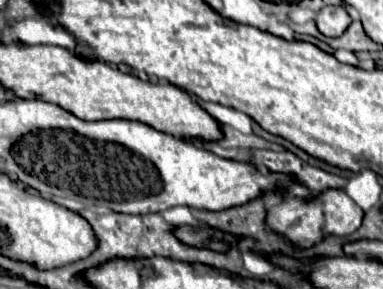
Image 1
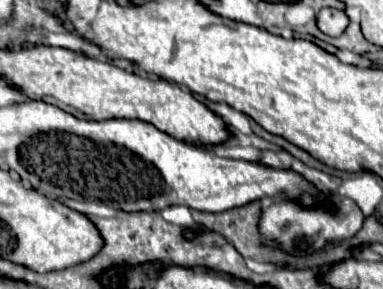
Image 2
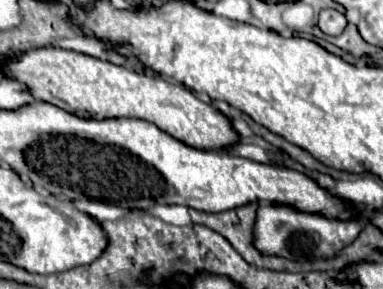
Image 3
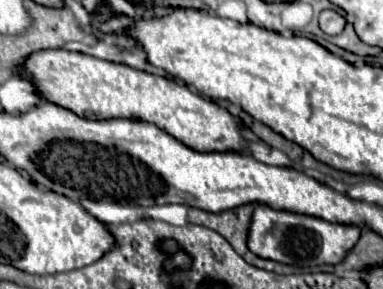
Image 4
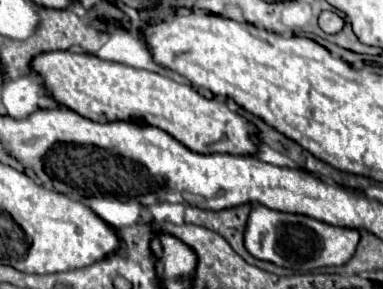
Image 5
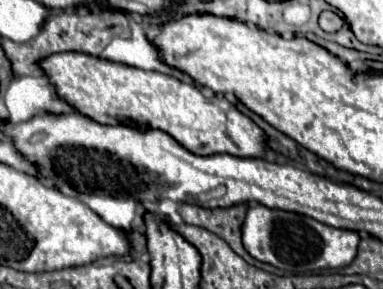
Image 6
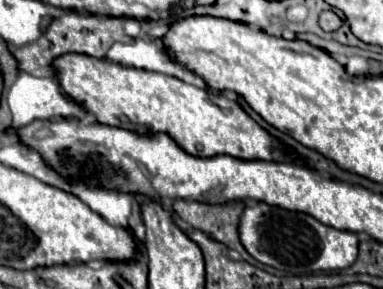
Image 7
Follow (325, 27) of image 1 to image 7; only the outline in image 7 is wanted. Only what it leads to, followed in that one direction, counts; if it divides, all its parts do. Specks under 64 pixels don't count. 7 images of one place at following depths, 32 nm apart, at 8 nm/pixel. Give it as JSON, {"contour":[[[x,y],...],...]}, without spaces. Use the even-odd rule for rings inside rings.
{"contour":[[[332,10],[320,14],[320,28],[322,28],[324,32],[334,32],[334,30],[338,30],[340,26],[342,26],[342,20],[340,20]]]}

